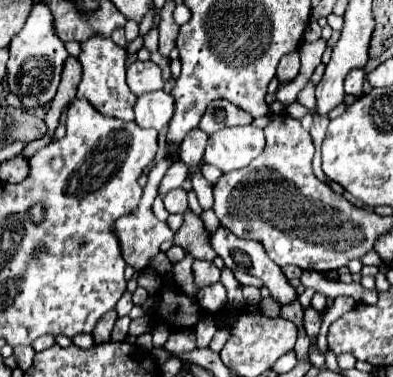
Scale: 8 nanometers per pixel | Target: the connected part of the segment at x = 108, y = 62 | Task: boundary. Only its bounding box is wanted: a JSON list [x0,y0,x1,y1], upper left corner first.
[76,37,138,121]

